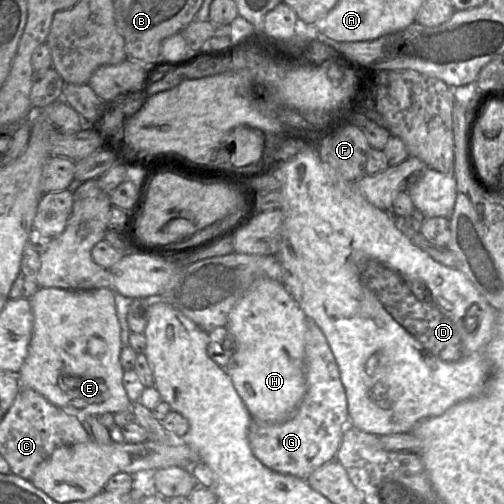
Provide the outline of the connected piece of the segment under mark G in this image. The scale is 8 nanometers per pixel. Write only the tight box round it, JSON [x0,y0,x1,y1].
[248,318,349,479]

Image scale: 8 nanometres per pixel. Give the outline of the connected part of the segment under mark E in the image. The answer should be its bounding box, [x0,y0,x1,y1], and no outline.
[17,288,132,421]

